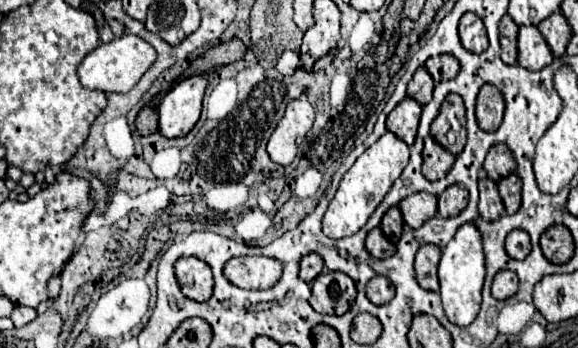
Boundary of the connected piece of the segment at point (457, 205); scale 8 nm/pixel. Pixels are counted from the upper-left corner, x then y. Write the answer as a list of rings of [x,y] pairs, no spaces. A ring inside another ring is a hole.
[[[450,185],[442,195],[438,195],[438,215],[452,217],[458,215],[468,203],[468,191],[460,185]]]

